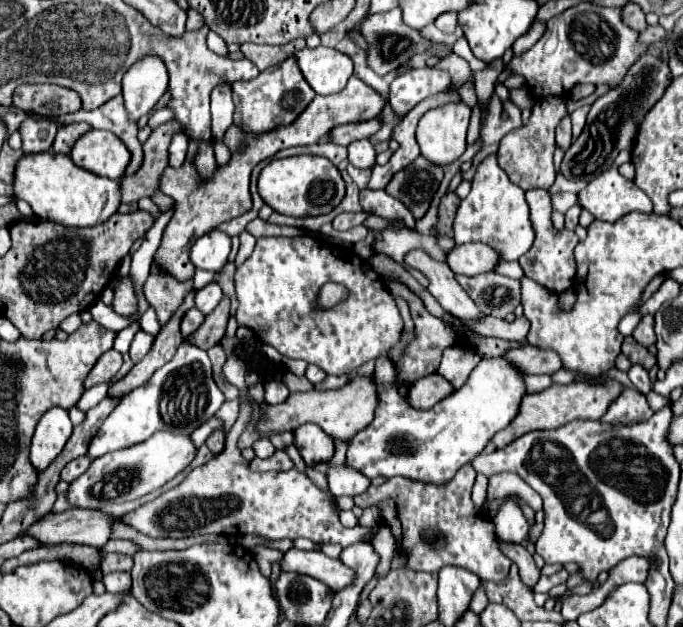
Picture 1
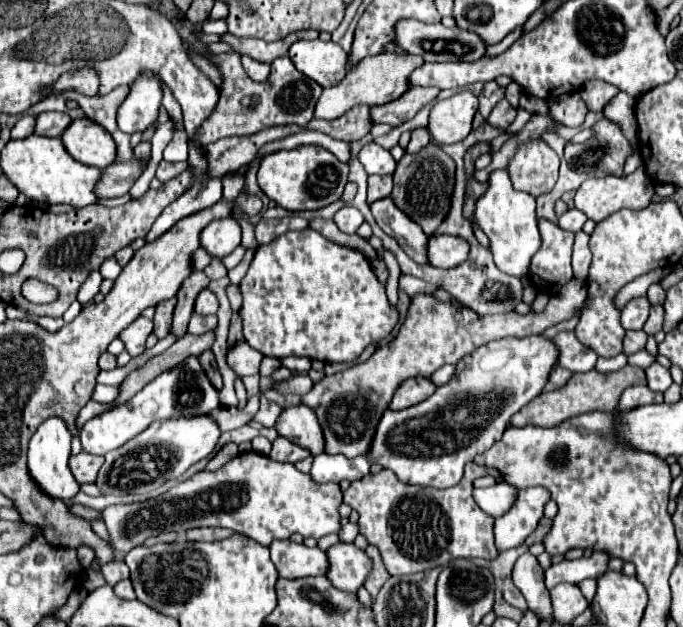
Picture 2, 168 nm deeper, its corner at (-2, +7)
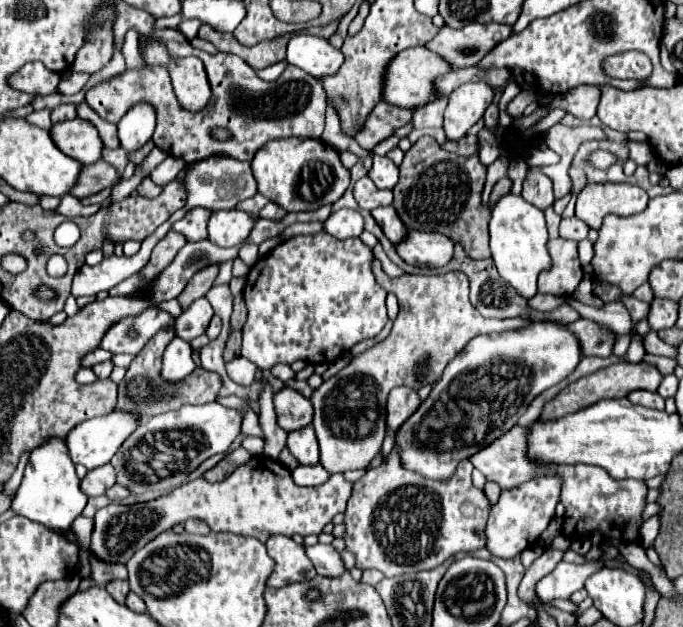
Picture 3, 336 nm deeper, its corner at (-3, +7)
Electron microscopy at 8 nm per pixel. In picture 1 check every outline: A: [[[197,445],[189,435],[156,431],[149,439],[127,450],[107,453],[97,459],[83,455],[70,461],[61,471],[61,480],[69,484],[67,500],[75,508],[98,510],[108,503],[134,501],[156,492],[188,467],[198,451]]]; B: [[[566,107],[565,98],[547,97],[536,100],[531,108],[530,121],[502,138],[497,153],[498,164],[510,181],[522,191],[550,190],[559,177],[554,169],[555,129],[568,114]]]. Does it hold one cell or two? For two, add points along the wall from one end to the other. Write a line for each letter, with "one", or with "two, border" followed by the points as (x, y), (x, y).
A: two, border (93, 460), (85, 471), (68, 483)
B: one

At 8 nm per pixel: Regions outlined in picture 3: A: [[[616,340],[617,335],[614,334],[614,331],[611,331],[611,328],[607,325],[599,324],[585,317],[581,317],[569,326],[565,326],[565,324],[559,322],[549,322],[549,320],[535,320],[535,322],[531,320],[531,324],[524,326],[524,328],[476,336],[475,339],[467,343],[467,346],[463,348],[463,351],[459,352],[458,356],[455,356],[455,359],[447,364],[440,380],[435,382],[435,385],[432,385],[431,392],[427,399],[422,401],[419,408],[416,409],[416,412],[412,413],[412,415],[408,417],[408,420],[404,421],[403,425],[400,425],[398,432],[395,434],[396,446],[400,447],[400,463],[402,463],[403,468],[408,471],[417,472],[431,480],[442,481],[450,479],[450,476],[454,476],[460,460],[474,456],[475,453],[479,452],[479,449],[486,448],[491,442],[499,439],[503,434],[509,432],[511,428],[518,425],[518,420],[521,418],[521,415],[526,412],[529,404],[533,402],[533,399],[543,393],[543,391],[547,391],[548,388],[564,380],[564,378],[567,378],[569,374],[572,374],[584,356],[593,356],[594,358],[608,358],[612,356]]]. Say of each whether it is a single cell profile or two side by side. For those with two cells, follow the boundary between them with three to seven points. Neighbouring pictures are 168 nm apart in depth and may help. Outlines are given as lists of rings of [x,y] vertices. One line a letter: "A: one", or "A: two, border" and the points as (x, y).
A: two, border (568, 326), (568, 329), (578, 340), (580, 350), (584, 355)

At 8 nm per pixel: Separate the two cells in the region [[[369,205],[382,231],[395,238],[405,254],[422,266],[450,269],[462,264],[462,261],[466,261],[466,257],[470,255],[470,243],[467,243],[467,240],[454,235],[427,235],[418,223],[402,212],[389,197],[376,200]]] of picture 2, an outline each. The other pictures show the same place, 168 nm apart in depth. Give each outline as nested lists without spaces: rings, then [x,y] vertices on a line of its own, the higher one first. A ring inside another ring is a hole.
[[[389,197],[369,205],[382,231],[395,238],[411,260],[422,266],[429,265],[427,245],[430,235],[424,233],[418,223],[402,212]]]
[[[430,235],[427,245],[430,267],[450,269],[466,261],[470,255],[470,243],[454,235]]]

